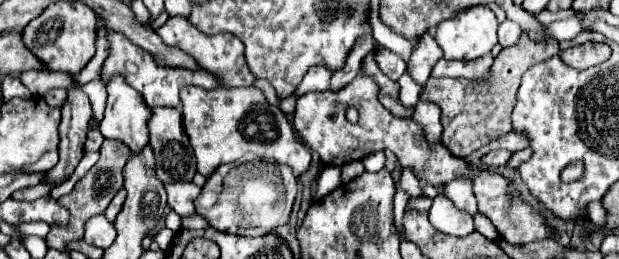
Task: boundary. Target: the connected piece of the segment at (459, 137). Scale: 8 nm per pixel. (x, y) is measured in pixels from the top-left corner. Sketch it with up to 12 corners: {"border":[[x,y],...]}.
{"border":[[526,34],[488,82],[428,78],[442,142],[466,158],[512,130],[522,74],[558,54]]}

